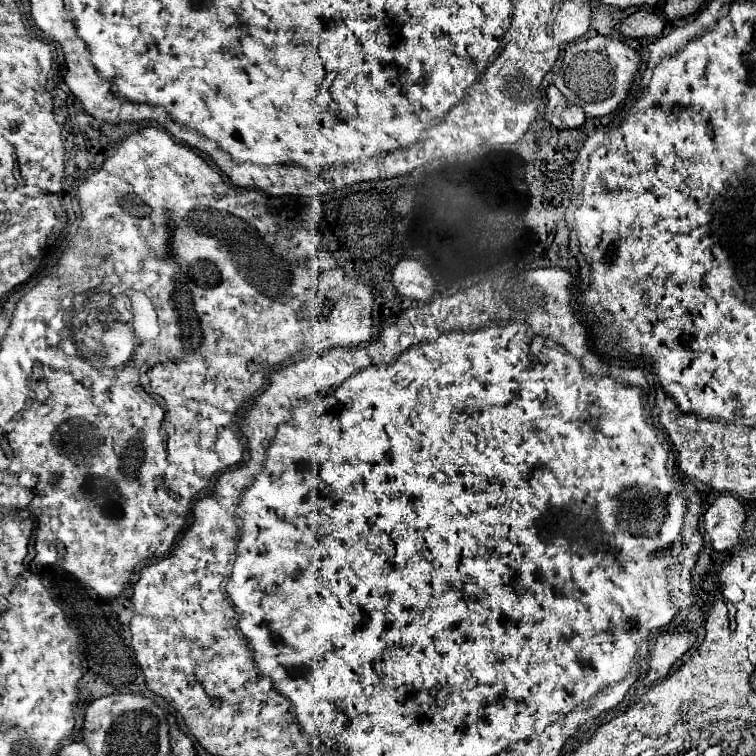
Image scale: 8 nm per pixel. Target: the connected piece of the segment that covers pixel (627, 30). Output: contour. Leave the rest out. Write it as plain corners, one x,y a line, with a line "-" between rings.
640,10
622,22
618,32
626,38
650,38
650,36
660,36
662,28
664,28
662,18
658,18
656,14

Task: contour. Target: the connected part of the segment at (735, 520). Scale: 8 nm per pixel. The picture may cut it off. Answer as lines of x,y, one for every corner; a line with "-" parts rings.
722,494
704,514
704,530
714,550
730,550
740,542
740,530
746,522
744,506
738,498

